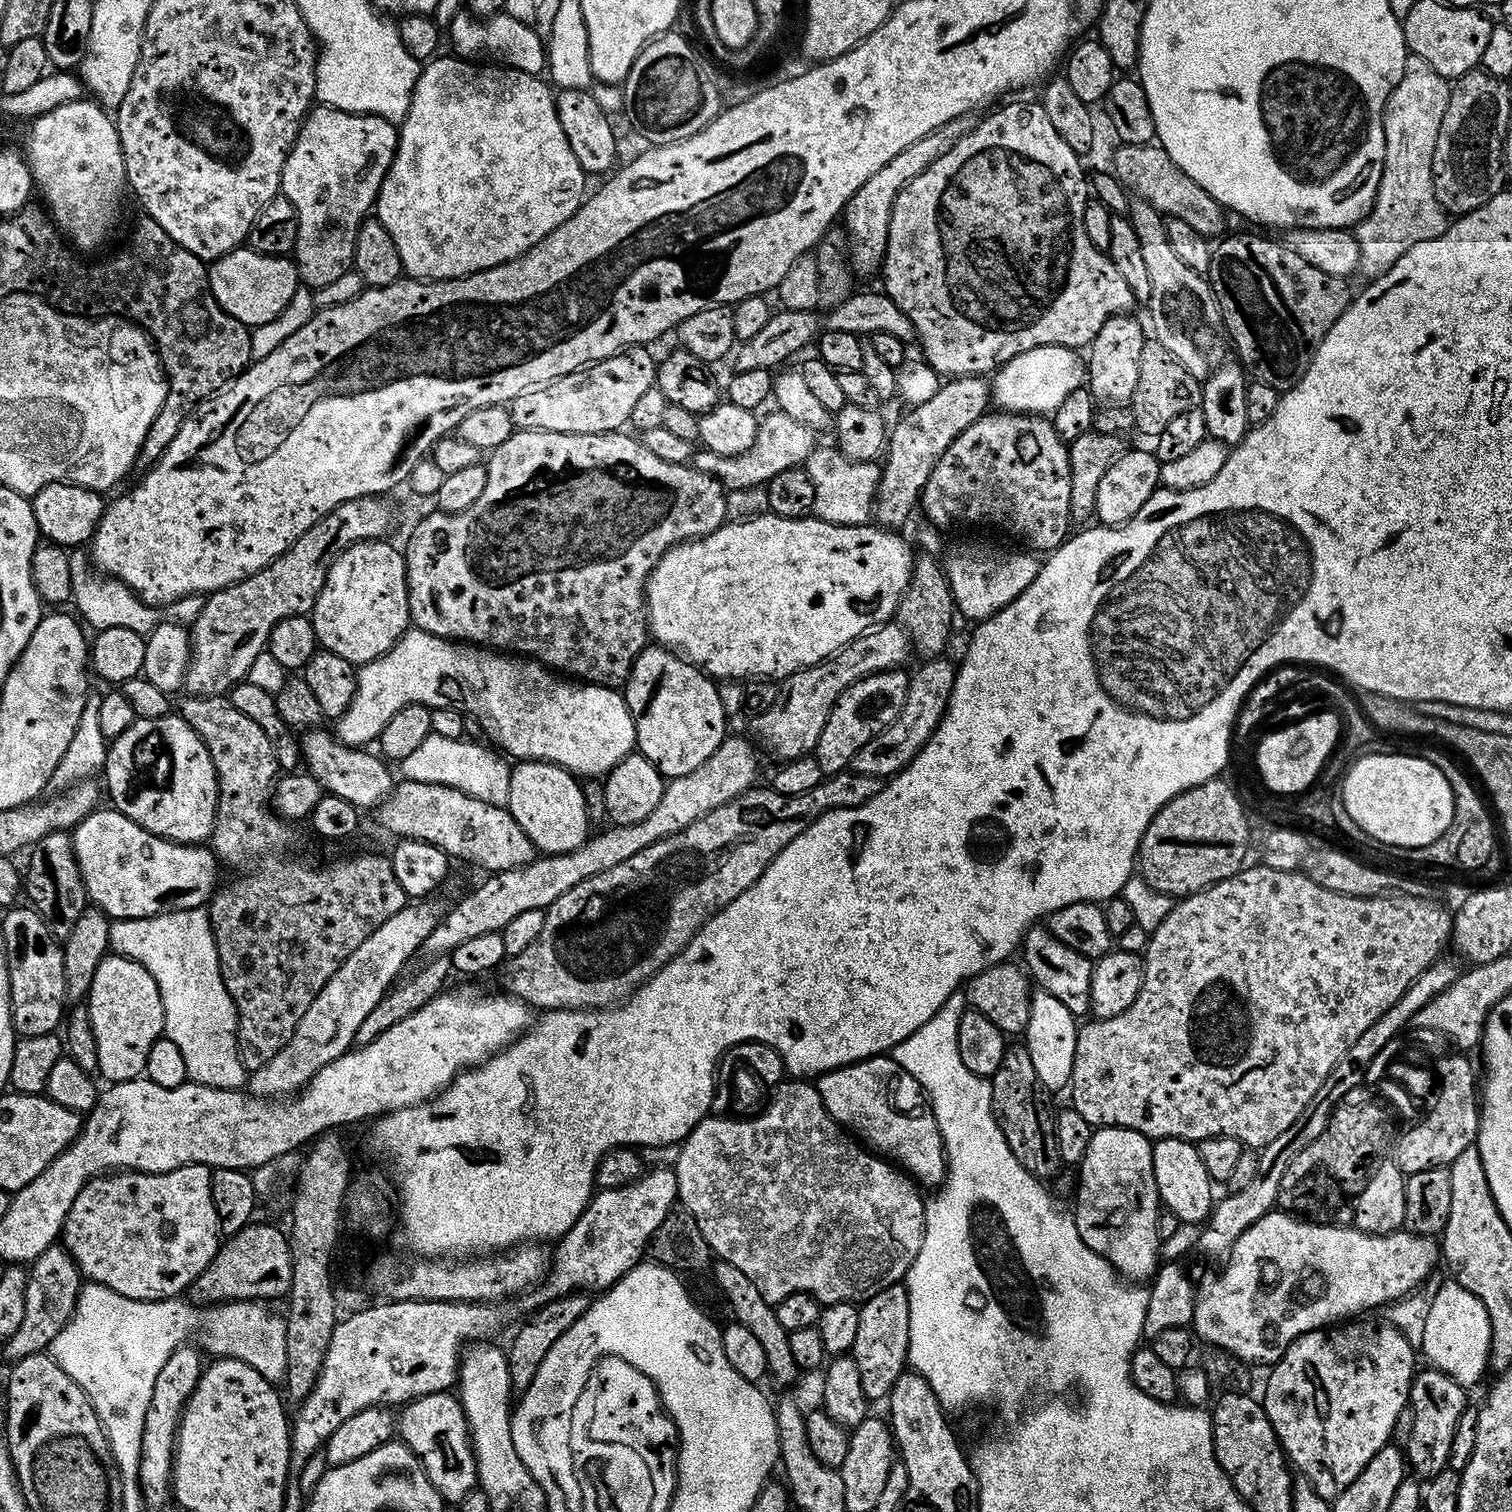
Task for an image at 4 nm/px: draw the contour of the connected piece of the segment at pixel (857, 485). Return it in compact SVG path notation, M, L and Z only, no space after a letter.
M820 446L808 459L806 471L816 485L812 512L817 519L844 528L865 526L873 519L882 471L879 463L851 460L835 447Z

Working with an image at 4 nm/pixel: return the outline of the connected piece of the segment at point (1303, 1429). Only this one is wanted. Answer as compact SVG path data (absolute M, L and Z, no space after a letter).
M1372 1318L1365 1320L1368 1320L1365 1324L1348 1322L1343 1326L1329 1326L1321 1331L1298 1337L1291 1346L1284 1350L1283 1356L1275 1361L1274 1367L1271 1369L1271 1371L1273 1370L1272 1377L1267 1377L1266 1380L1268 1393L1263 1404L1264 1411L1267 1412L1270 1422L1274 1426L1280 1447L1284 1449L1287 1459L1294 1465L1295 1471L1301 1477L1308 1479L1318 1495L1329 1502L1335 1502L1351 1484L1358 1482L1358 1478L1368 1469L1370 1462L1377 1460L1380 1451L1393 1443L1392 1435L1395 1434L1396 1427L1400 1424L1400 1415L1403 1412L1405 1415L1406 1409L1409 1407L1412 1395L1412 1377L1418 1368L1416 1356L1412 1353L1415 1352L1414 1345L1404 1337L1404 1333L1399 1328L1388 1322L1375 1324Z

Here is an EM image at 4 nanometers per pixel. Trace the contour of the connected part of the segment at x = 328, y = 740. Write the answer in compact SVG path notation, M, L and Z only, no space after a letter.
M312 732L305 738L304 760L308 763L307 771L319 782L325 793L342 798L361 810L375 809L394 787L392 772L387 768L389 765L379 755L371 756L368 750L349 748L333 733L332 736L328 732Z

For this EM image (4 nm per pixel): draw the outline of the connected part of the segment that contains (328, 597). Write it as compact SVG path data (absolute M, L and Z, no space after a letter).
M369 542L355 553L356 561L352 568L344 572L343 563L332 565L328 574L328 585L318 598L315 608L310 613L310 619L319 647L325 652L338 654L347 664L363 666L373 664L395 648L400 637L409 631L413 623L412 607L408 601L408 562L403 551L395 552L388 542Z

